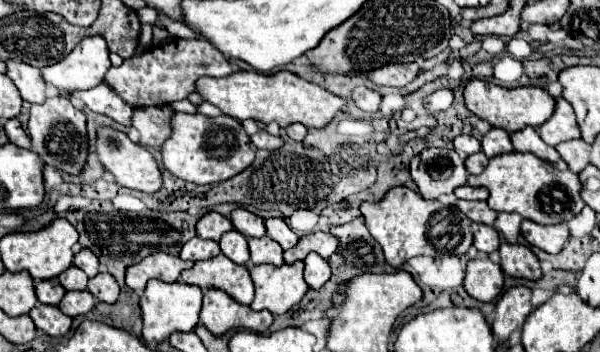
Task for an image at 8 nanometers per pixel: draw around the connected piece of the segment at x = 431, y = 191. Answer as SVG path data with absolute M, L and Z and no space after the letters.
M425 148L411 160L411 178L419 186L421 196L433 200L463 186L467 168L455 150Z

